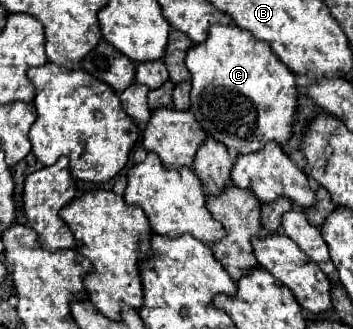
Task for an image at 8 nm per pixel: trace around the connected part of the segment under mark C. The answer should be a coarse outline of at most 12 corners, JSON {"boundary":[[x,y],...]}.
{"boundary":[[242,28],[186,52],[190,112],[248,154],[286,142],[294,72]]}

